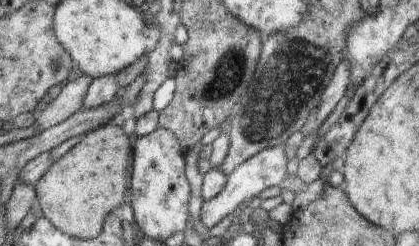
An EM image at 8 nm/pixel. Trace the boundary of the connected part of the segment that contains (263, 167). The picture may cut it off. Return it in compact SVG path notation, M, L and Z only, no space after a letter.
M284 144L275 147L268 147L267 150L260 151L255 157L248 159L247 162L241 163L239 167L227 178L223 189L209 201L204 201L201 208L201 223L211 229L217 225L222 219L233 213L237 206L241 203L251 200L253 197L259 196L261 191L265 191L268 187L279 185L285 175L287 175L287 162L285 156Z

